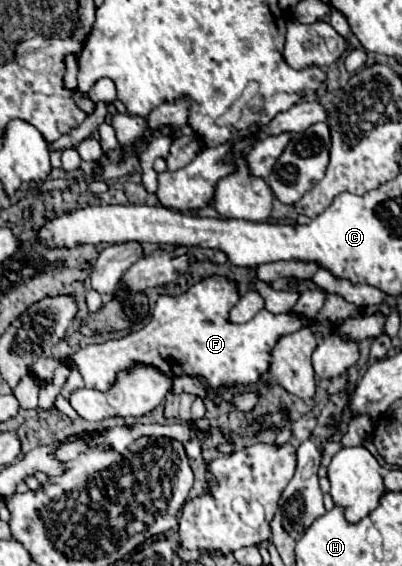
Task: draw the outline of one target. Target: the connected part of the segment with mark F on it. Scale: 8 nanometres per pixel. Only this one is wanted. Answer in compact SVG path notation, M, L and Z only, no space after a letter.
M219 275L203 277L177 297L161 295L155 301L151 321L141 331L129 333L121 339L105 341L101 345L87 345L75 351L69 359L37 357L29 365L29 373L45 383L51 383L59 365L73 363L87 389L109 391L115 385L119 371L127 371L135 365L151 365L167 377L177 377L183 373L191 377L203 377L213 391L227 389L231 385L253 385L263 373L269 371L271 351L279 337L313 325L313 321L303 315L299 317L293 311L275 315L267 309L261 309L249 323L237 325L229 321L229 311L237 301L239 289L235 281Z

